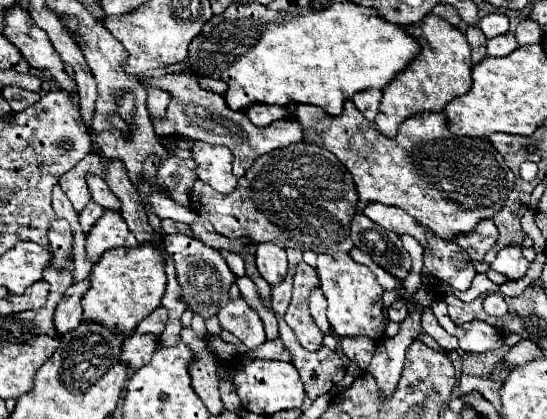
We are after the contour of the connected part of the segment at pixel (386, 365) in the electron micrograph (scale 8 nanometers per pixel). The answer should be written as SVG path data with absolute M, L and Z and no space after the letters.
M410 310L394 338L382 338L380 342L376 342L376 354L366 372L376 376L380 394L386 398L394 392L400 380L406 348L424 332L420 326L420 314L420 310Z

